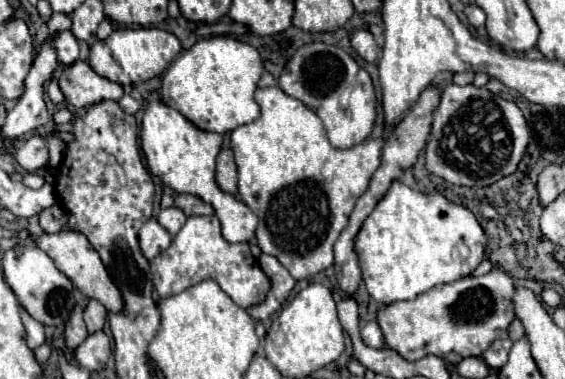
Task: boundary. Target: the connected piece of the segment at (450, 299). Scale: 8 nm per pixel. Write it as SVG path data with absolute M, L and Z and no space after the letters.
M492 269L482 277L464 277L454 283L438 285L412 301L398 301L382 307L376 315L376 321L384 333L386 347L396 351L400 357L408 361L418 361L428 355L446 357L448 353L456 353L460 357L478 357L484 353L496 339L508 337L508 325L514 319L512 311L512 295L514 295L514 279L506 275L502 269Z

